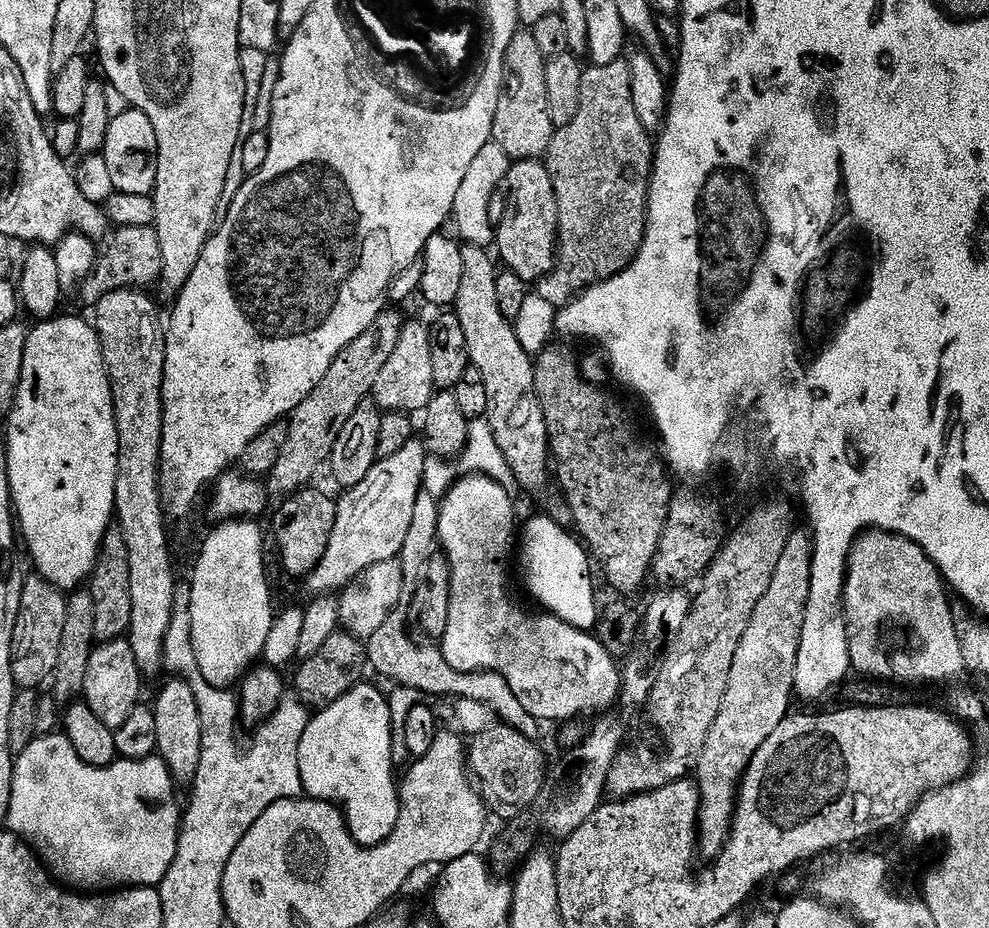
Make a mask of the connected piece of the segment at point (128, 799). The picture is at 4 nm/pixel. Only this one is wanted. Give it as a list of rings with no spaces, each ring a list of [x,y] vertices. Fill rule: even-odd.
[[[63,734],[37,735],[35,740],[26,746],[15,757],[12,765],[12,789],[10,790],[10,806],[8,807],[7,831],[20,836],[28,843],[28,847],[40,857],[46,865],[49,873],[61,885],[72,890],[119,890],[122,888],[151,888],[159,886],[166,878],[171,863],[174,862],[176,847],[179,844],[179,836],[182,821],[182,800],[176,797],[178,782],[172,777],[172,771],[166,766],[166,762],[158,754],[153,754],[141,760],[121,760],[117,758],[113,764],[107,764],[104,768],[90,766],[78,758],[78,750],[70,746],[68,737]]]

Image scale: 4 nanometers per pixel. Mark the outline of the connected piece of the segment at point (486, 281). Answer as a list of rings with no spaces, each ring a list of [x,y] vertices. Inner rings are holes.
[[[477,244],[463,245],[462,287],[458,290],[454,311],[466,334],[471,367],[480,371],[486,381],[486,394],[490,394],[486,419],[508,459],[512,480],[520,483],[526,491],[536,492],[548,476],[548,462],[550,466],[548,427],[536,396],[536,365],[533,357],[518,342],[515,323],[508,320],[498,307],[498,264],[494,256],[492,261],[491,255],[493,253],[488,248],[479,248]]]

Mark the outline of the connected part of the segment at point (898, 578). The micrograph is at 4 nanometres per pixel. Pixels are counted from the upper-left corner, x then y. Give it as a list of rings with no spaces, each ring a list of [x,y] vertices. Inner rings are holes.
[[[869,530],[861,532],[852,543],[848,570],[844,573],[844,618],[848,630],[851,671],[864,678],[904,684],[948,684],[965,675],[961,647],[952,614],[953,601],[936,563],[910,538],[893,532]],[[888,624],[901,624],[913,636],[912,648],[904,648],[891,656],[884,649],[884,631]]]

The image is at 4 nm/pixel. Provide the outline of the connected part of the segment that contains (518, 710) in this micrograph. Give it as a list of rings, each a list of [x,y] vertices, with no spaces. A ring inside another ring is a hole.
[[[397,610],[382,622],[381,628],[366,641],[368,650],[368,662],[371,671],[381,672],[384,676],[389,676],[392,680],[397,680],[404,688],[417,688],[420,692],[429,692],[432,696],[452,696],[456,700],[473,700],[482,702],[490,706],[492,712],[499,717],[503,723],[508,724],[514,730],[522,734],[536,738],[539,737],[541,721],[535,720],[518,702],[518,694],[510,690],[506,678],[502,678],[496,672],[459,672],[446,662],[443,651],[439,647],[431,648],[431,643],[415,644],[408,637],[408,632],[404,629],[406,616],[403,611]]]

